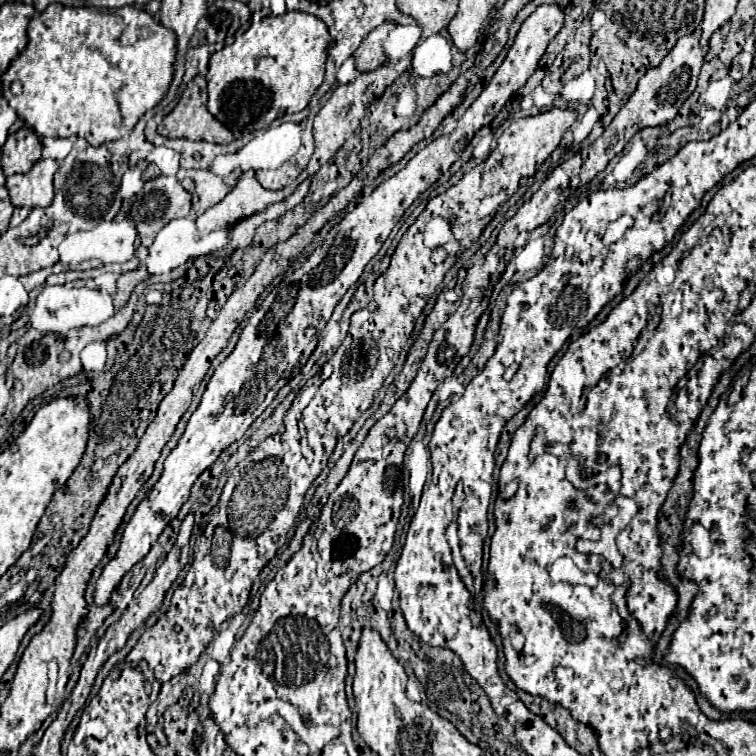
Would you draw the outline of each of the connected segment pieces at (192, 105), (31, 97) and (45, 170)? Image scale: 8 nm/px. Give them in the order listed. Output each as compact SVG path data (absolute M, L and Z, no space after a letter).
M196 76L192 82L188 82L178 106L160 122L158 132L166 138L230 144L234 134L208 112L206 100L206 80Z
M50 4L28 26L28 46L2 76L2 96L18 116L42 138L86 138L92 146L118 140L132 132L144 112L152 110L168 92L176 62L176 34L164 28L144 8L66 8Z
M38 160L26 174L14 174L6 178L6 188L14 206L48 206L54 198L52 176L58 170L56 160Z

